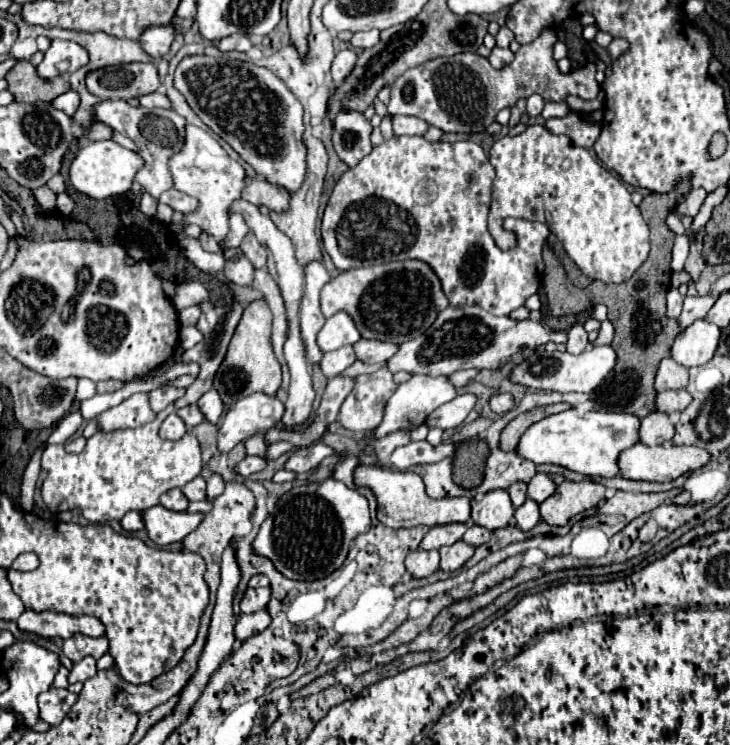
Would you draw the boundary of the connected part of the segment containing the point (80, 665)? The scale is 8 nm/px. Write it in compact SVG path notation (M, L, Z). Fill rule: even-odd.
M84 657L82 661L74 663L70 675L68 675L68 683L78 683L78 681L88 681L90 677L96 675L96 659L92 657Z

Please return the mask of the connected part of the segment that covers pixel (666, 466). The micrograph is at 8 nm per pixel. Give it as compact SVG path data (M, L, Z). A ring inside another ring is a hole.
M636 443L630 449L620 453L620 475L626 479L638 479L638 481L656 481L656 483L670 483L672 479L700 469L704 465L710 463L710 453L700 449L700 447L686 447L686 445L644 445L644 443Z

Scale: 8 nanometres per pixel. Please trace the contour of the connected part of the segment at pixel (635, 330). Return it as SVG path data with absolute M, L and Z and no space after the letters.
M688 177L680 179L672 191L668 193L650 193L640 203L640 213L644 219L648 219L650 235L652 235L652 249L648 259L640 265L640 269L624 283L602 283L592 281L586 289L582 289L590 303L604 303L608 307L608 319L612 321L616 333L612 347L618 353L618 363L604 379L604 383L594 391L594 399L602 409L608 411L624 411L638 415L640 419L654 411L656 407L656 389L654 389L654 377L658 371L658 365L664 357L670 355L672 343L678 337L678 321L666 317L666 293L670 289L670 257L672 257L672 243L674 233L666 225L666 217L674 207L678 205L680 197L684 197L690 191L692 183Z

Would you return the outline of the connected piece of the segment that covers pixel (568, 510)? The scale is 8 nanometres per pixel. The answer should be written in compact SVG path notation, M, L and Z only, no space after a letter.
M564 481L556 487L554 495L540 503L542 521L548 525L566 525L574 515L598 507L604 501L604 491L606 487L598 481Z

